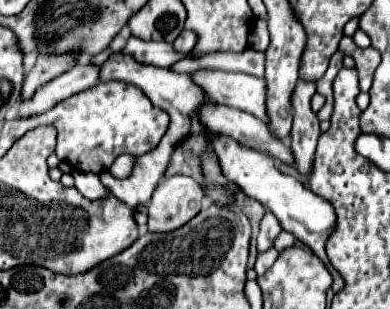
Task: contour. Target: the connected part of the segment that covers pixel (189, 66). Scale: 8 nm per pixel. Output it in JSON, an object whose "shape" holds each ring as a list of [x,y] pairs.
{"shape":[[[246,49],[242,53],[210,53],[196,59],[182,59],[172,65],[172,71],[192,73],[198,69],[222,69],[222,71],[240,71],[254,77],[264,77],[264,53]]]}

